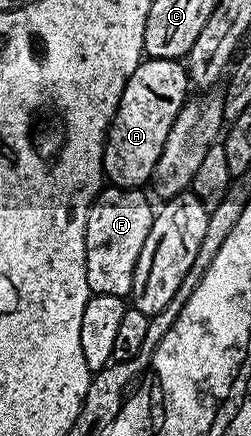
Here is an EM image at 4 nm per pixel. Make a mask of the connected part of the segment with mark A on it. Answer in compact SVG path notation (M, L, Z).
M145 58L130 74L126 86L122 90L122 98L108 125L108 134L104 138L104 174L109 185L117 188L143 189L152 179L158 158L162 154L162 146L166 146L166 134L170 134L170 126L174 126L174 118L182 110L185 100L189 99L190 81L187 67L180 60L153 60Z

